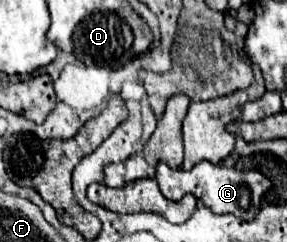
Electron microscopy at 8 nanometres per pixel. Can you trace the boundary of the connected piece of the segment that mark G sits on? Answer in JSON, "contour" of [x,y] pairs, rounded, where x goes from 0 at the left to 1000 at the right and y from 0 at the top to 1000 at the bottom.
{"contour":[[[693,669],[672,702],[645,711],[645,702],[596,702],[582,678],[547,678],[547,752],[554,777],[568,793],[568,810],[582,826],[631,826],[645,802],[672,802],[679,818],[693,818],[735,876],[749,884],[812,884],[854,917],[875,917],[902,868],[909,868],[909,826],[916,802],[944,777],[937,736],[923,736],[909,711],[895,702],[868,702],[868,711],[833,711],[819,694],[784,694],[763,678],[735,678],[735,669]]]}

